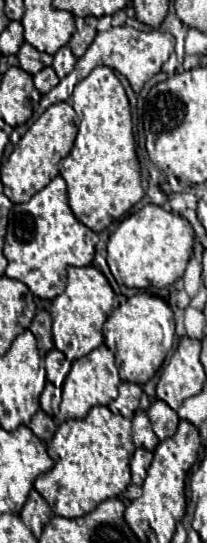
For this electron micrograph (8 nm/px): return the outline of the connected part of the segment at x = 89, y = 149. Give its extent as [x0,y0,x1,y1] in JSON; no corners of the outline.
[61,67,143,233]

